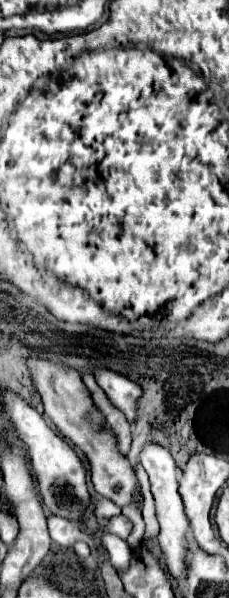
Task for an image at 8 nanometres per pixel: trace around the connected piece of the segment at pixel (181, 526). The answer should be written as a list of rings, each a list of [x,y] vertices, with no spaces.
[[[146,444],[140,452],[140,464],[150,476],[152,484],[152,494],[156,500],[156,516],[160,522],[160,534],[158,542],[162,552],[166,554],[166,568],[170,576],[174,576],[178,582],[182,582],[182,574],[186,568],[186,534],[188,534],[188,518],[184,514],[182,498],[178,494],[178,480],[176,480],[176,464],[172,454],[158,444]]]

